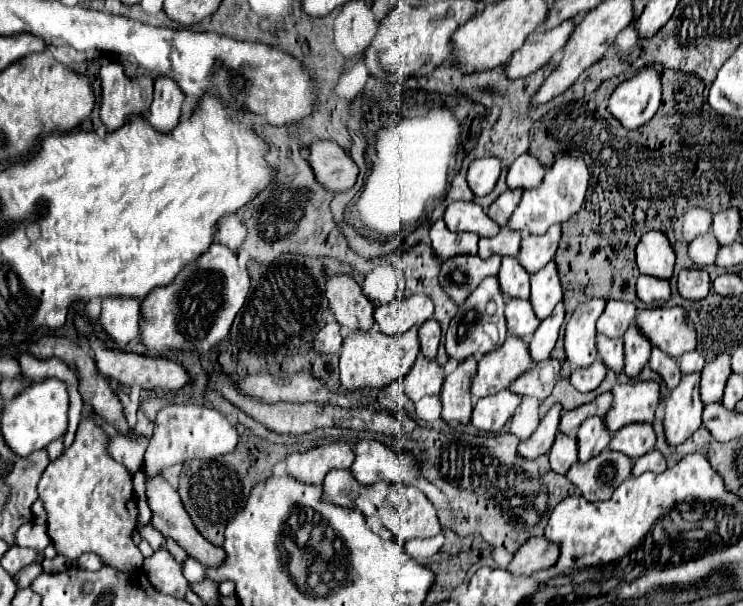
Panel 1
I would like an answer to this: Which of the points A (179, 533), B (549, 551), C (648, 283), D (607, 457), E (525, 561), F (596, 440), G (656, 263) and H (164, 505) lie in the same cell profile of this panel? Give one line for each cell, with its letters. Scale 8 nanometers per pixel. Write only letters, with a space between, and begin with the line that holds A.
A H
B E
C
D
F
G

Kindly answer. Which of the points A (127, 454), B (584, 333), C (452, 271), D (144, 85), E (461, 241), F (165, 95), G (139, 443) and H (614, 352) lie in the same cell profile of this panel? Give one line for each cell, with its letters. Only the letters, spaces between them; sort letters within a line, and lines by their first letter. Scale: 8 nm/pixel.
A G
B
C
D
E
F
H

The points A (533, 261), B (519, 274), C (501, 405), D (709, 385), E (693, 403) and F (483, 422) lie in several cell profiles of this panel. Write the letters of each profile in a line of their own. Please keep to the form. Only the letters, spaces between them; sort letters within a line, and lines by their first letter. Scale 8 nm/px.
A
B
C F
D
E

